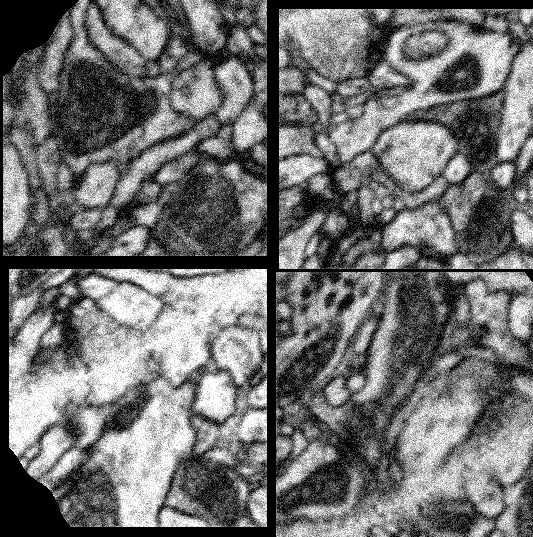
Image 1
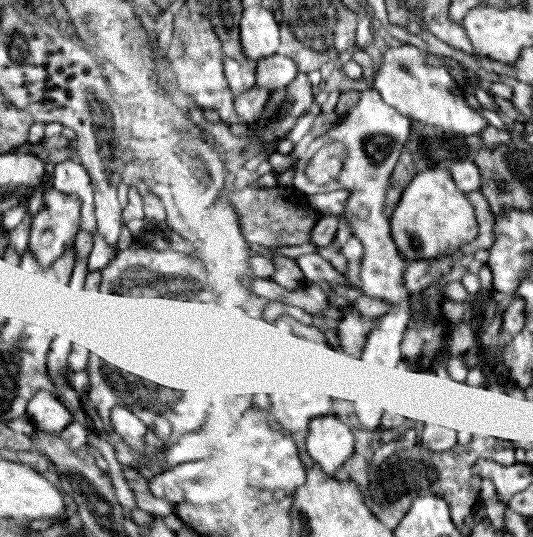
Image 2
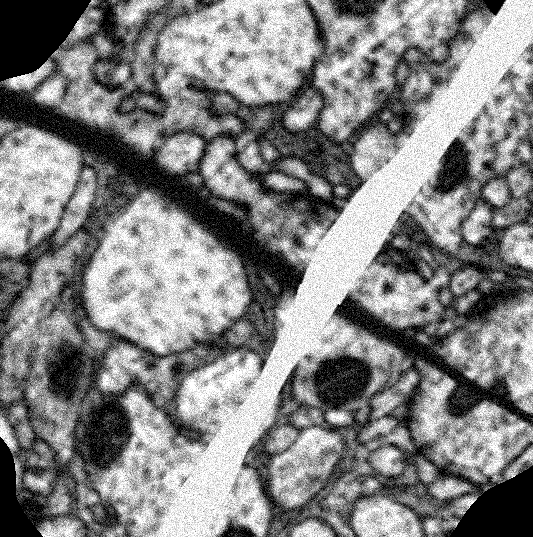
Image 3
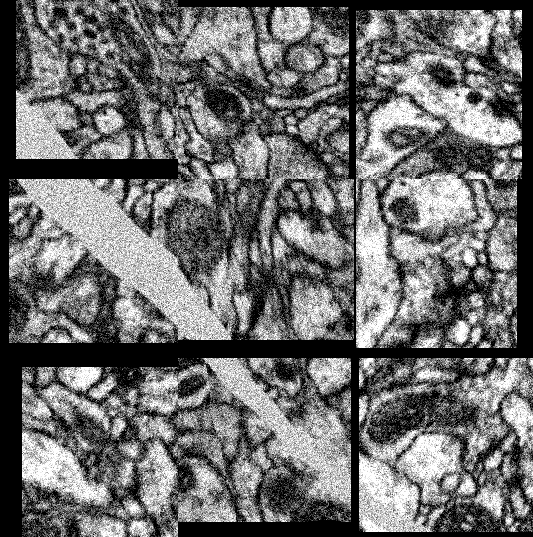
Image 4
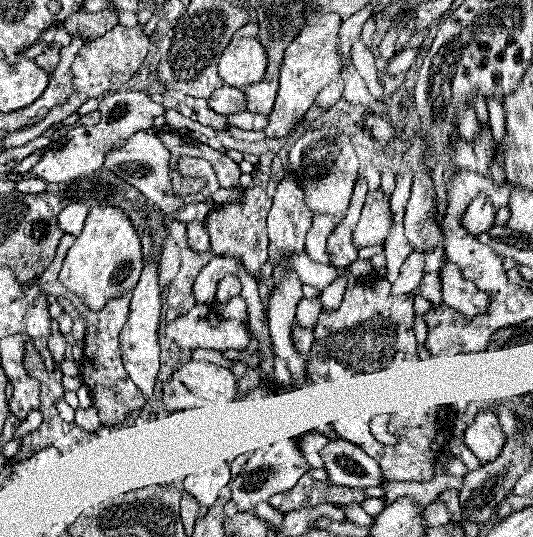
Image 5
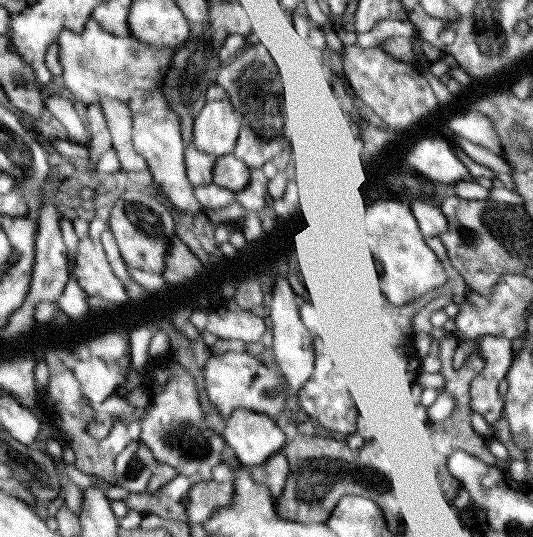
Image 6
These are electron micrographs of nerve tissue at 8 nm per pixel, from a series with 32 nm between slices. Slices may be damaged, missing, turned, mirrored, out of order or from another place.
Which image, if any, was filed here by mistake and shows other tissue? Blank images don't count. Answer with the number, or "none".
3

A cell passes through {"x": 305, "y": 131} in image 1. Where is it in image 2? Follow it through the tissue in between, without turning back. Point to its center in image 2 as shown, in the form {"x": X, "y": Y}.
{"x": 353, "y": 332}

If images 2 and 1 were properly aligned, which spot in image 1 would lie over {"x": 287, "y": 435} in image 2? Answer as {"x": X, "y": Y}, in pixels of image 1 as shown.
{"x": 208, "y": 354}

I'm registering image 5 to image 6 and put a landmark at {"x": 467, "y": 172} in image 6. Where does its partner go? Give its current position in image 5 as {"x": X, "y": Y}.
{"x": 29, "y": 171}

